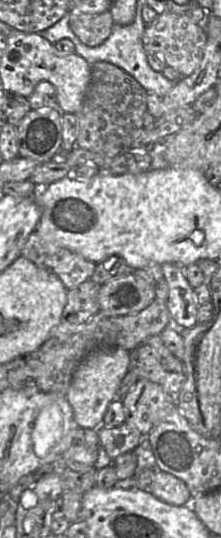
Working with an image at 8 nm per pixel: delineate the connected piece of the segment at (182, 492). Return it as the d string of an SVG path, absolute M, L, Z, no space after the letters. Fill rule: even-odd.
M155 467L148 492L159 500L174 506L190 505L192 501L192 496L181 479L160 471L157 467Z

